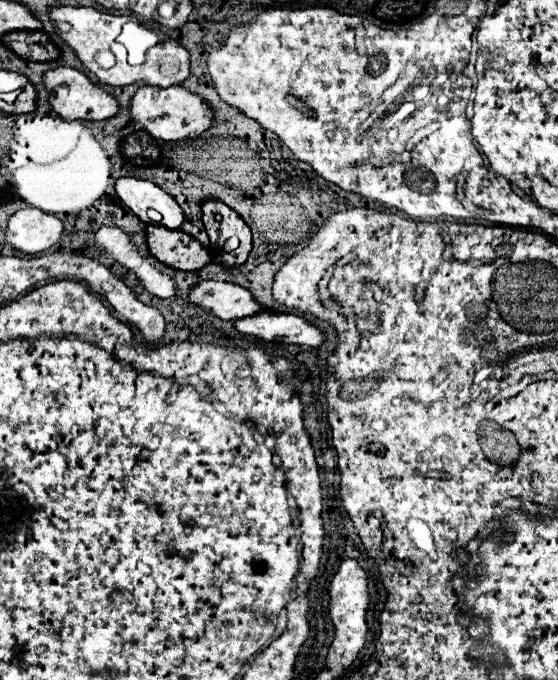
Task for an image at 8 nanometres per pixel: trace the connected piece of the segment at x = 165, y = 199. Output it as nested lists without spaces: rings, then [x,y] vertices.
[[[120,177],[116,181],[116,193],[120,201],[144,223],[160,223],[166,229],[178,229],[184,221],[184,211],[174,197],[150,181]]]

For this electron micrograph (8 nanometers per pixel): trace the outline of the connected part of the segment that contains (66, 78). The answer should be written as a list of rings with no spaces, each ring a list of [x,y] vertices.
[[[56,67],[56,69],[50,69],[48,73],[44,73],[42,79],[44,79],[46,91],[54,91],[54,111],[66,121],[74,121],[74,119],[102,121],[102,119],[110,119],[112,115],[118,113],[116,99],[110,93],[106,93],[104,89],[100,89],[96,83],[92,83],[84,73],[80,73],[76,69]]]

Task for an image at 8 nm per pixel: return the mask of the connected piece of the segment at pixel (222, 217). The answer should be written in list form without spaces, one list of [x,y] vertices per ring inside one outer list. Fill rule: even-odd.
[[[204,201],[202,215],[210,237],[210,249],[218,251],[228,269],[244,265],[252,251],[252,233],[242,217],[220,201]],[[234,235],[240,239],[240,245],[234,251],[224,251],[224,243]]]

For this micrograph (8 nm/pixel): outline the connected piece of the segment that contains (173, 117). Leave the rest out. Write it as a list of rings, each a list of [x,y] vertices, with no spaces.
[[[150,85],[140,87],[130,101],[130,117],[132,121],[138,121],[154,139],[162,141],[180,141],[188,137],[198,137],[212,125],[210,107],[198,95],[186,91],[180,85],[172,85],[166,89]]]

